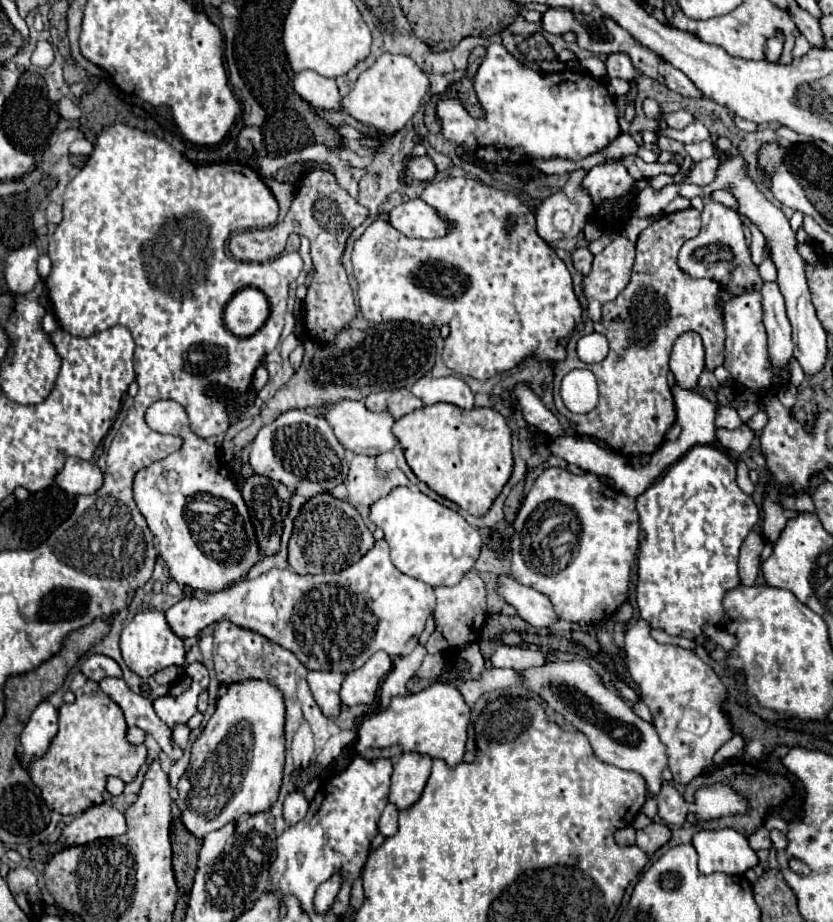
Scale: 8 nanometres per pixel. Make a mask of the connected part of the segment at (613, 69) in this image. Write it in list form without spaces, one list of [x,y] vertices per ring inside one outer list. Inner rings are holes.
[[[609,53],[605,57],[605,65],[607,65],[607,77],[619,77],[629,83],[635,79],[635,67],[629,61],[627,53]]]

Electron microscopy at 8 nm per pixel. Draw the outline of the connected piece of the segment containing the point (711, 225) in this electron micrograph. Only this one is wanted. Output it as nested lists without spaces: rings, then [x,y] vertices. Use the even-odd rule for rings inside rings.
[[[705,195],[703,201],[705,201],[705,211],[701,213],[701,219],[703,219],[701,233],[683,243],[677,257],[679,269],[693,279],[699,279],[699,277],[713,279],[721,285],[721,289],[729,291],[731,295],[759,291],[763,287],[763,279],[759,275],[759,267],[751,261],[751,253],[745,243],[743,223],[739,215],[721,203],[711,201],[709,195]]]

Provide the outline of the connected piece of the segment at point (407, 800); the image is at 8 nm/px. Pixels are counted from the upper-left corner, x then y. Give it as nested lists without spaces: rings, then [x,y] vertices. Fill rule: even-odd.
[[[413,751],[403,753],[395,761],[389,801],[395,803],[401,811],[411,807],[423,793],[423,787],[431,773],[431,761],[433,759],[429,755],[413,753]]]

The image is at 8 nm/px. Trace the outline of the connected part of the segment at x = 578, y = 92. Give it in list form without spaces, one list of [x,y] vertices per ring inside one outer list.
[[[491,43],[479,65],[479,71],[473,81],[475,93],[487,111],[485,119],[473,119],[465,111],[459,99],[439,99],[437,101],[437,119],[441,123],[441,133],[453,145],[461,147],[467,153],[475,153],[487,163],[515,163],[515,161],[533,161],[533,159],[583,159],[607,147],[613,139],[621,135],[617,121],[617,107],[601,79],[593,79],[589,73],[579,69],[567,69],[561,73],[541,73],[521,61],[517,61],[501,43]]]

